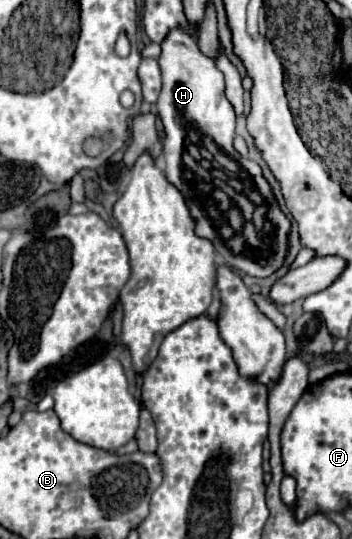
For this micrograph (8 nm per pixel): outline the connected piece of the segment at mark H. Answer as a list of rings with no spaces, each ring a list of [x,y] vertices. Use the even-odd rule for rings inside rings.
[[[175,29],[169,33],[169,37],[161,43],[163,53],[159,57],[159,67],[163,75],[163,87],[157,99],[157,111],[163,121],[163,155],[165,155],[165,177],[171,185],[175,185],[189,211],[195,219],[197,227],[195,233],[203,239],[209,239],[215,247],[215,251],[223,257],[223,261],[251,277],[269,277],[275,271],[279,271],[285,265],[287,253],[289,253],[289,233],[291,233],[291,219],[281,211],[271,185],[263,177],[263,169],[259,163],[253,161],[253,169],[241,169],[239,167],[239,153],[233,147],[235,139],[235,109],[225,97],[225,81],[223,73],[213,65],[213,59],[203,55],[197,47],[197,41],[181,33],[181,29]],[[245,189],[253,193],[261,193],[261,205],[257,201],[249,201],[245,197]]]

